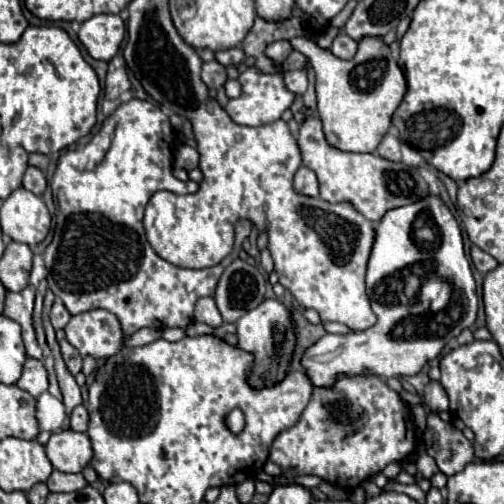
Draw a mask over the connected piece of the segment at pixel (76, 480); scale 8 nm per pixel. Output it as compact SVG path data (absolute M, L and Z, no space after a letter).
M53 469L53 473L47 479L47 487L49 491L55 493L71 493L71 491L79 491L87 485L83 473L63 473Z

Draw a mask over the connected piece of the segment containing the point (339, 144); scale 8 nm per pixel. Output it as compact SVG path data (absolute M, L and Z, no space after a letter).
M305 35L291 39L291 47L301 51L315 71L317 113L323 123L327 143L341 151L375 153L391 125L393 111L399 107L407 91L405 77L397 61L391 57L389 47L381 41L381 37L361 39L357 55L351 61L335 57L329 49L321 49L317 41Z

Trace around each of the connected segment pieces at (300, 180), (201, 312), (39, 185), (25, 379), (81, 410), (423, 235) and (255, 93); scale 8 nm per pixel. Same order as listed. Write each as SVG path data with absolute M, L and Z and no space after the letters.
M299 167L295 177L293 177L293 187L297 193L307 195L307 197L317 197L319 195L319 183L315 179L315 173L307 167Z
M203 297L203 299L197 301L197 305L195 305L195 321L207 323L211 327L223 325L219 309L217 309L217 305L215 305L215 301L211 297Z
M27 167L25 177L23 177L23 187L27 187L27 191L31 191L35 195L43 195L43 191L47 187L47 181L45 181L45 175L41 173L41 169Z
M27 357L25 365L23 365L23 373L17 381L17 385L31 393L33 397L39 397L43 391L47 391L47 371L43 367L43 363L39 359Z
M83 405L75 407L73 413L71 413L71 429L73 431L87 431L87 425L89 425L89 415L87 415L87 409Z
M429 195L419 203L387 211L387 215L377 223L377 237L367 265L367 297L377 315L377 323L371 329L351 335L327 333L305 351L301 363L315 387L331 387L335 375L341 373L359 375L371 371L381 377L417 375L427 361L435 359L453 337L471 327L477 319L475 279L463 251L461 229L439 197Z
M255 65L247 67L241 75L239 75L239 81L241 81L241 95L237 99L229 99L229 103L225 105L225 111L229 113L229 117L239 123L239 125L249 125L249 127L257 127L257 125L267 125L267 123L273 123L281 117L281 113L285 109L291 107L291 103L295 101L295 93L291 93L287 87L285 87L285 81L283 81L283 73L261 73Z

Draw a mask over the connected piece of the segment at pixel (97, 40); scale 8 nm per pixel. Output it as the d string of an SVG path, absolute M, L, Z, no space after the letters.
M95 15L81 23L77 37L93 59L109 61L125 37L125 23L119 15Z

